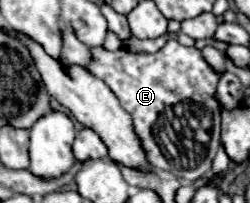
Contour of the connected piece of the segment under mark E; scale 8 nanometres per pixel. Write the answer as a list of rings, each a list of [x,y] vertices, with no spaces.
[[[169,39],[163,49],[149,55],[135,55],[127,49],[107,51],[103,47],[95,47],[93,59],[89,63],[89,71],[103,79],[111,91],[121,101],[123,109],[133,117],[135,131],[149,155],[149,163],[157,169],[169,171],[177,177],[195,181],[211,171],[211,163],[219,149],[219,133],[221,133],[221,109],[215,99],[219,75],[207,65],[201,51],[197,47],[185,47],[177,39]]]

